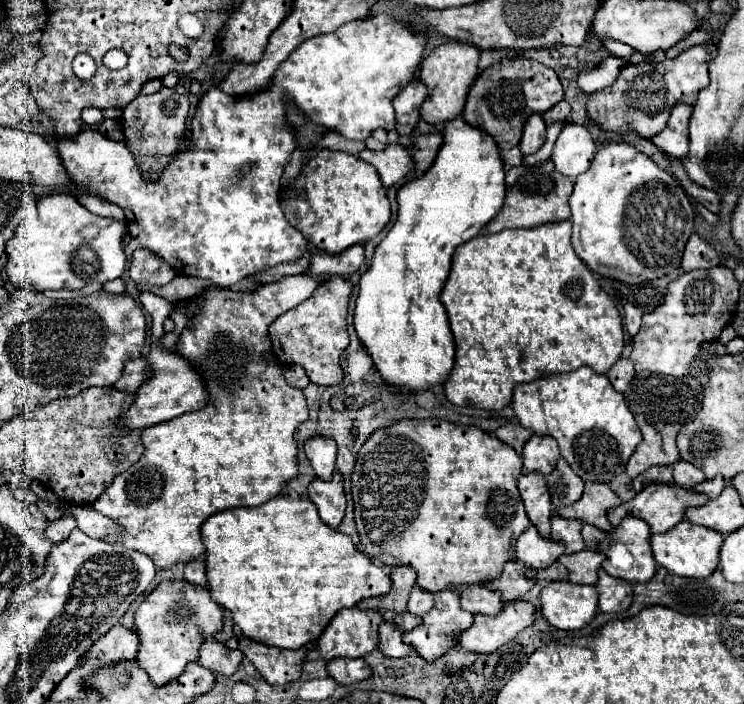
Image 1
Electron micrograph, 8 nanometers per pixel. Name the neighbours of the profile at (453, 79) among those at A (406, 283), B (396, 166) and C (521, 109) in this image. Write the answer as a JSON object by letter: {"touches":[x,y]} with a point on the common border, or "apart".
{"A":{"touches":[453,119]},"B":"apart","C":{"touches":[467,95]}}

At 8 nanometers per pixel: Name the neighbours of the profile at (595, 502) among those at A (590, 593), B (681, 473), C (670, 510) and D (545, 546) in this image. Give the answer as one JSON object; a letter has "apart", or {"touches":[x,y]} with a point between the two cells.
{"A":"apart","B":"apart","C":{"touches":[607,515]},"D":"apart"}

